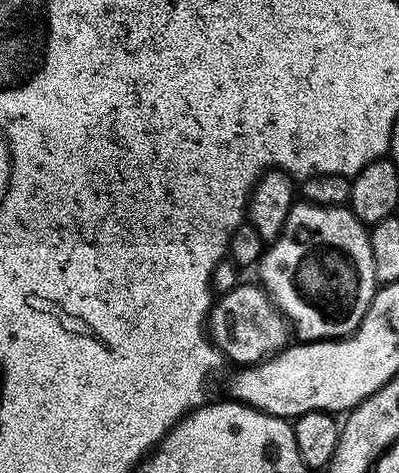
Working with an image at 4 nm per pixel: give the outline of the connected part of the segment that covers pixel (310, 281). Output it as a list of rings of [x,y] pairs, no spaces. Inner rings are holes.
[[[306,201],[291,208],[283,232],[264,250],[257,262],[258,282],[283,314],[290,330],[300,340],[343,339],[361,325],[373,301],[377,284],[373,273],[373,249],[369,249],[368,228],[351,212],[350,206],[322,207]]]

